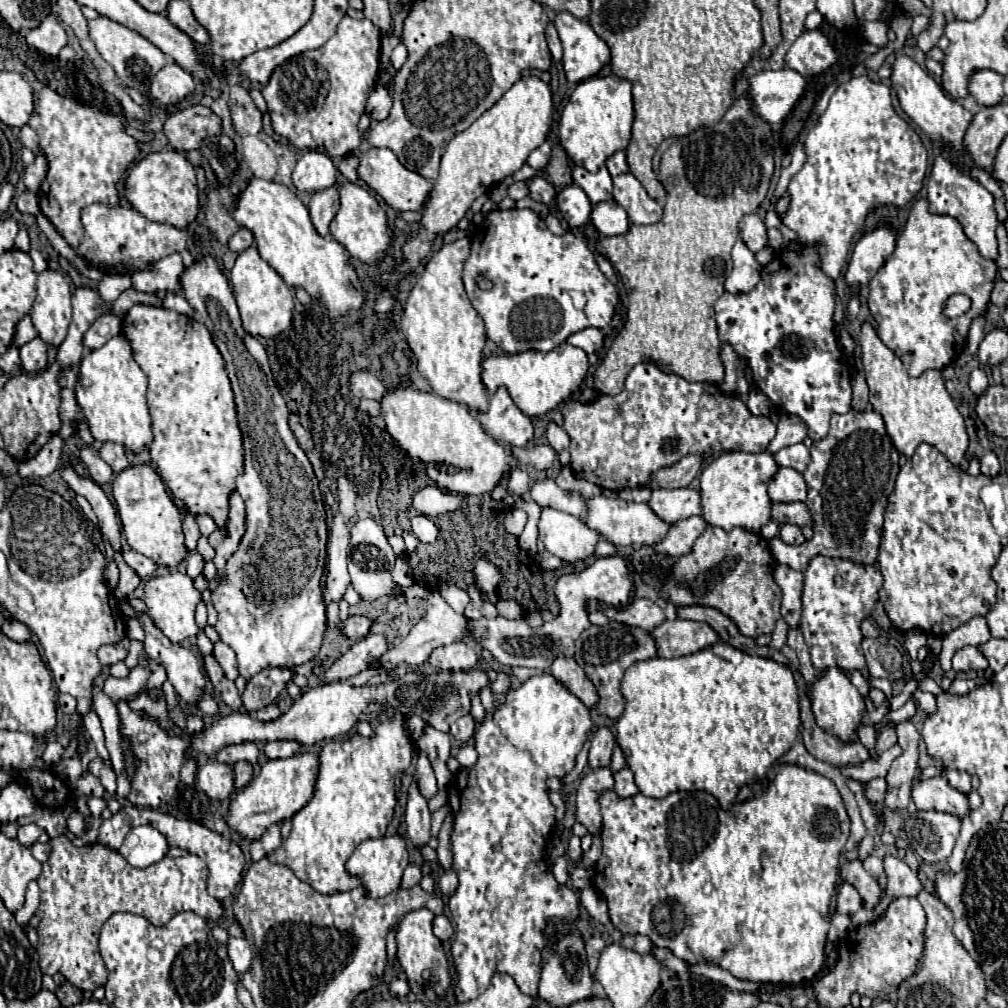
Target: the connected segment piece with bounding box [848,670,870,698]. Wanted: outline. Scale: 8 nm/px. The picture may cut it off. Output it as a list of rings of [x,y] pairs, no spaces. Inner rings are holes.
[[[852,670],[848,678],[850,678],[850,682],[852,682],[852,684],[854,684],[858,690],[860,690],[860,694],[866,698],[866,696],[868,696],[868,690],[870,690],[870,686],[868,686],[866,678],[864,678],[864,676],[862,676],[858,670]]]

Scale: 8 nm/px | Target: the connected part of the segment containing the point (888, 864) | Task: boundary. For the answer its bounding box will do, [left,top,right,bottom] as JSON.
[874,856,922,918]

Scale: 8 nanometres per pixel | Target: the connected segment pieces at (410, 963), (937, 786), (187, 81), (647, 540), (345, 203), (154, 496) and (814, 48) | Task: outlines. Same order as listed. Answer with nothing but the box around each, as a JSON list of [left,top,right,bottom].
[[396,908,450,996],[912,778,970,816],[148,62,194,108],[584,496,668,546],[330,184,390,262],[112,466,188,568],[786,30,836,76]]

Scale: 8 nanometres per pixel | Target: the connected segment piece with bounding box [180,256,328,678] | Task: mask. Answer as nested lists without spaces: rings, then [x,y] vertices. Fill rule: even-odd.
[[[202,256],[184,268],[180,286],[194,308],[194,320],[210,330],[226,360],[246,450],[244,474],[236,480],[236,492],[246,502],[248,528],[236,554],[228,560],[224,580],[212,592],[218,612],[216,630],[220,640],[236,652],[244,678],[252,678],[268,666],[296,668],[318,654],[326,630],[320,578],[328,532],[318,480],[288,426],[288,408],[270,372],[266,350],[242,328],[236,298],[216,258]]]

